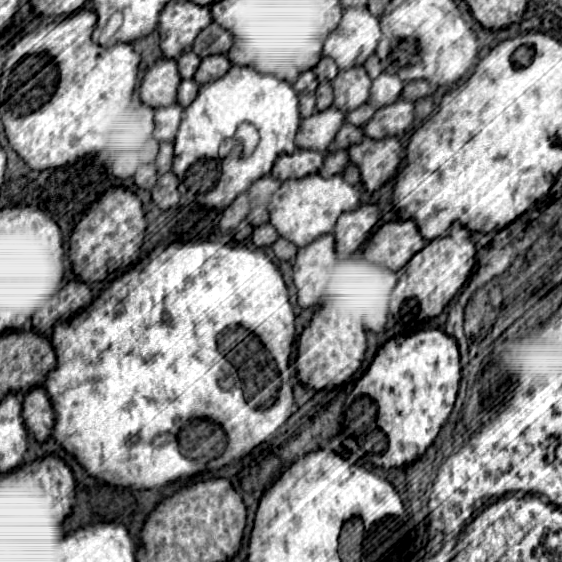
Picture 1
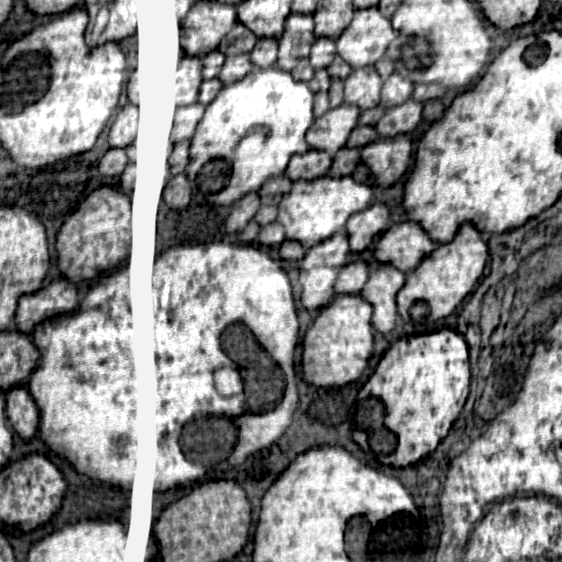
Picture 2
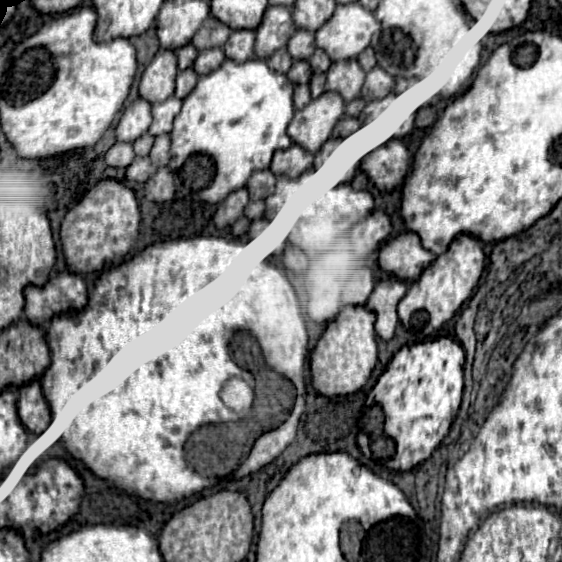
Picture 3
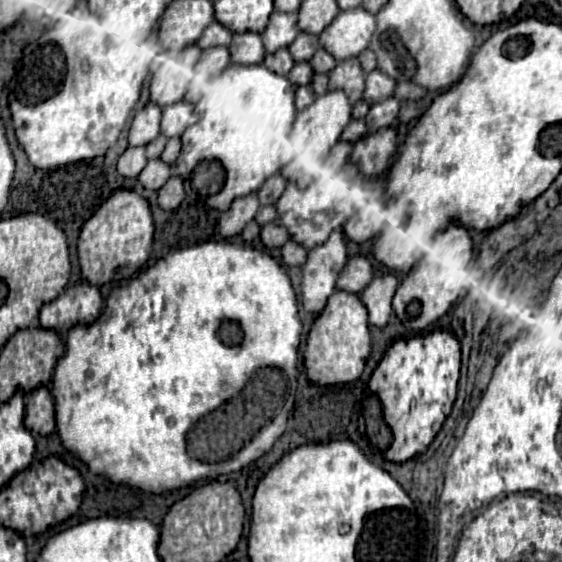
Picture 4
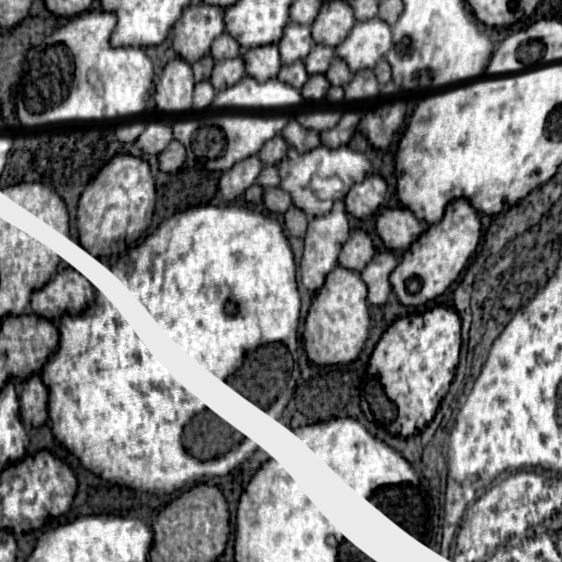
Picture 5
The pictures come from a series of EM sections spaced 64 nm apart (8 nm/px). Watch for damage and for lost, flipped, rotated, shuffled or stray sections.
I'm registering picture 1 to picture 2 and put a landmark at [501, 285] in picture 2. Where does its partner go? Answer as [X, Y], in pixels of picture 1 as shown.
[488, 284]

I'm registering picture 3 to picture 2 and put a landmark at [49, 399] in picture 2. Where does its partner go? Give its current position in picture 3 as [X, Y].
[61, 395]

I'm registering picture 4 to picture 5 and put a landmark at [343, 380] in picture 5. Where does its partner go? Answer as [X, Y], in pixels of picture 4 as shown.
[344, 399]

